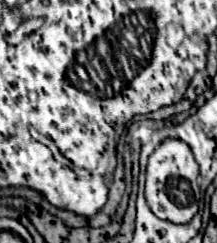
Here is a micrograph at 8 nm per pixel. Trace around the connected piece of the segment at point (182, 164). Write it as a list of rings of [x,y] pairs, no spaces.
[[[166,140],[154,150],[146,170],[146,202],[160,220],[184,224],[194,218],[200,202],[200,188],[198,188],[198,164],[188,144],[180,140]]]

